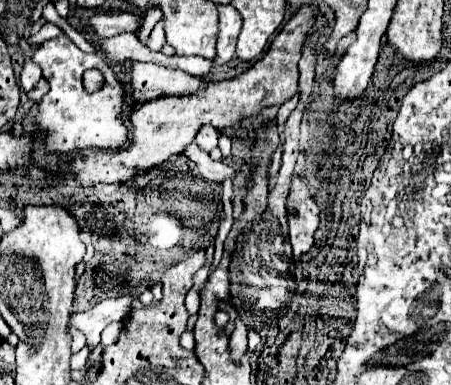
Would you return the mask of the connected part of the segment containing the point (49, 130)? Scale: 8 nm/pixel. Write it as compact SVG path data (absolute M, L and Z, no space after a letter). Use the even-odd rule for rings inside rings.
M60 35L52 41L44 41L32 61L40 65L44 79L50 83L50 91L42 97L36 109L36 135L40 145L48 153L74 153L74 151L118 151L128 141L128 127L122 119L124 89L112 71L112 65L102 55L80 51L68 35ZM86 69L100 69L104 73L104 87L96 93L86 93L82 87L82 73Z

